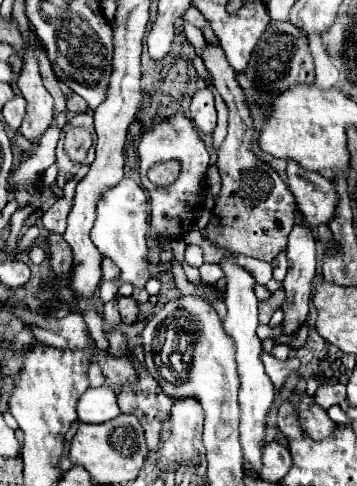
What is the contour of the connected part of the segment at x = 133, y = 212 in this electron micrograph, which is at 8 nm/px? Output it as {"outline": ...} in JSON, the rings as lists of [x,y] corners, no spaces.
{"outline":[[[125,177],[115,187],[111,187],[109,191],[103,193],[103,199],[97,203],[97,217],[95,217],[95,225],[91,229],[91,241],[95,243],[95,247],[105,257],[109,257],[121,271],[117,279],[103,281],[103,285],[99,289],[103,303],[111,301],[117,295],[119,285],[123,285],[123,283],[131,283],[133,287],[143,289],[145,283],[149,281],[151,271],[149,271],[147,233],[149,233],[149,199],[147,199],[147,193],[139,183]]]}

